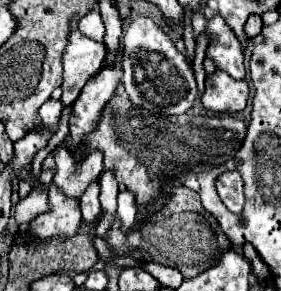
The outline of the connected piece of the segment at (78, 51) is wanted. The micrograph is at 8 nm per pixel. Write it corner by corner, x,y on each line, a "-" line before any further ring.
73,20
69,44
63,52
63,78
65,78
61,86
63,106
71,106
77,100
87,80
95,76
95,72
99,72
99,68
103,66
103,60
105,60
105,46
85,38

